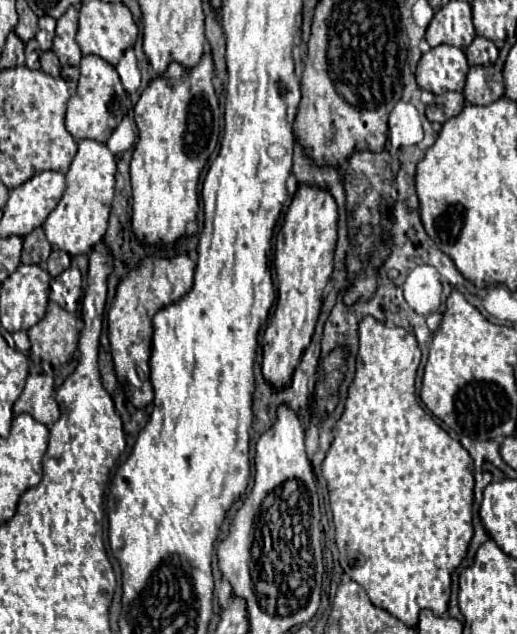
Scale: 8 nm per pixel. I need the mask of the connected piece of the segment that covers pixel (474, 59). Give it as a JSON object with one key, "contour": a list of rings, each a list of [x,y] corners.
{"contour":[[[475,36],[471,46],[465,50],[465,56],[471,66],[491,66],[497,60],[497,46],[487,38]]]}

